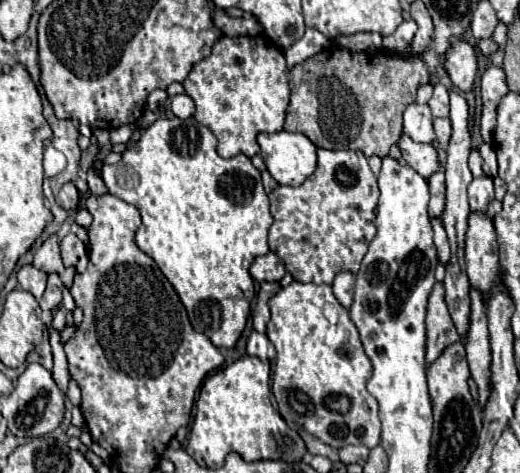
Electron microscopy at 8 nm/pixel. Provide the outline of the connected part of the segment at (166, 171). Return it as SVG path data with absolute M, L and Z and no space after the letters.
M158 117L140 133L140 139L122 153L118 163L102 167L102 179L108 193L138 207L144 227L142 233L136 233L136 245L156 261L164 277L172 283L188 311L192 327L208 335L216 347L234 347L244 331L250 301L254 299L254 279L248 267L254 257L270 251L266 237L272 215L268 211L268 195L262 187L260 171L246 155L222 159L216 153L216 137L194 117Z

